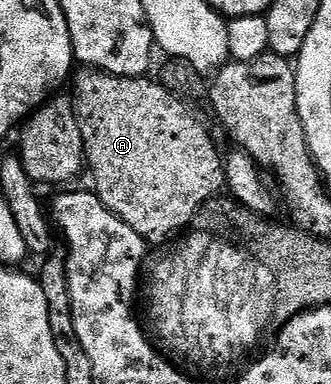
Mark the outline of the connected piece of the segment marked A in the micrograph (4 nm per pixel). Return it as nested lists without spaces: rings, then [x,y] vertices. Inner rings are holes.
[[[81,67],[72,74],[71,96],[85,144],[87,169],[93,172],[93,181],[97,184],[97,197],[146,243],[153,243],[165,241],[180,229],[188,230],[193,225],[193,216],[223,189],[225,162],[212,135],[185,106],[188,104],[166,89],[160,80],[149,80],[148,76],[120,77],[104,73],[102,69]]]

